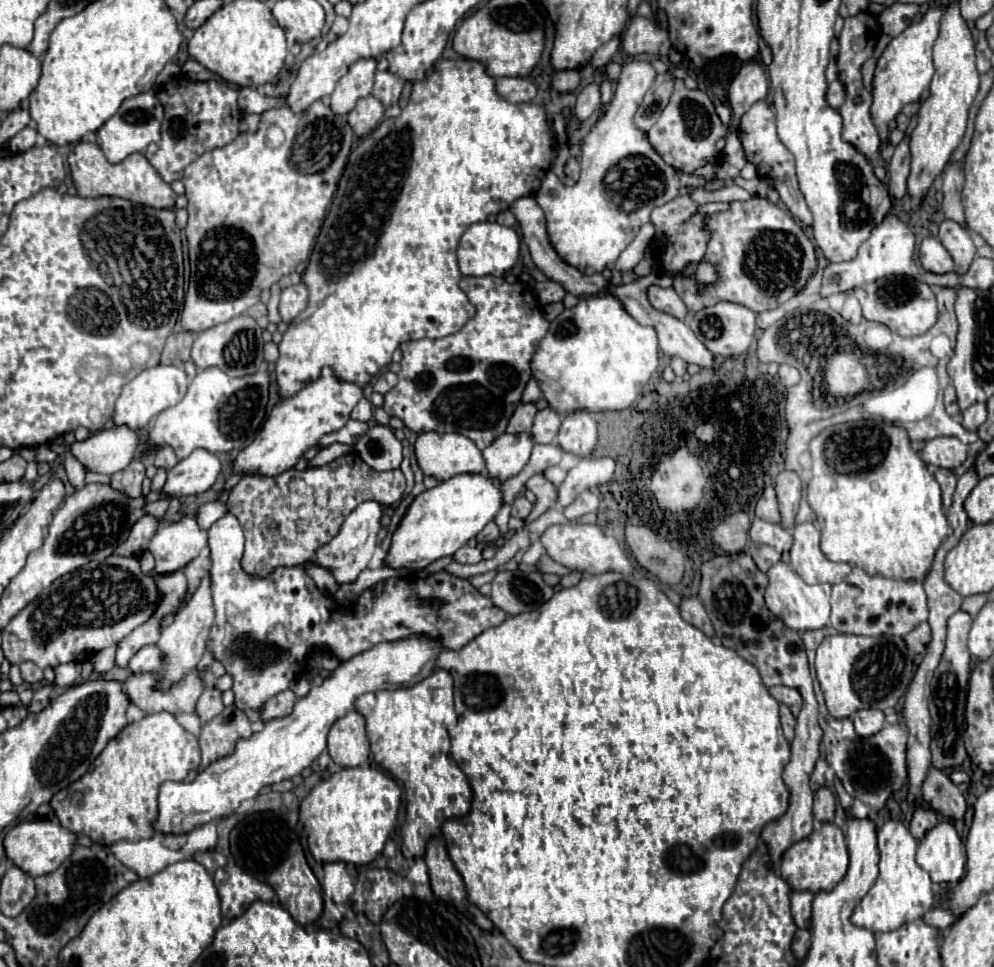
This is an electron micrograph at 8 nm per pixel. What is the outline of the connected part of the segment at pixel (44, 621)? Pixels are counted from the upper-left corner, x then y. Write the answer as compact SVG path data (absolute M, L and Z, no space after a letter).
M107 557L103 561L91 561L83 567L79 567L73 573L67 573L51 583L51 587L43 589L37 599L33 599L21 613L17 613L11 623L3 631L3 655L9 663L23 663L31 661L45 667L57 667L61 663L77 661L83 663L97 651L111 647L113 643L119 643L123 637L127 637L135 627L147 623L161 601L161 593L155 583L155 575L143 573L141 563L135 557Z

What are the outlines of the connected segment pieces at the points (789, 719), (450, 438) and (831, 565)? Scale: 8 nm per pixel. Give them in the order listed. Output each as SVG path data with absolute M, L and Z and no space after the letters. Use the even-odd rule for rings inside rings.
M781 705L781 725L783 725L783 733L785 733L785 737L791 741L793 739L793 729L795 729L795 717L793 717L793 713L789 711L789 707L787 705Z
M435 431L421 433L415 443L415 455L417 455L423 475L431 475L437 481L451 479L453 475L459 475L459 473L483 473L485 471L485 461L483 461L481 451L475 447L471 439L459 433L447 433L447 435L439 435Z
M799 523L799 525L795 525L793 545L791 545L791 567L803 581L807 581L811 585L813 583L831 583L831 595L833 595L833 585L843 581L855 569L855 565L851 565L851 563L829 561L821 553L821 549L819 549L819 529L813 523Z

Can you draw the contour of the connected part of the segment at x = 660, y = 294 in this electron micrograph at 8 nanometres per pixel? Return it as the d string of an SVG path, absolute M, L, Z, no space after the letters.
M651 285L647 289L647 297L651 301L651 305L657 309L657 311L663 311L663 313L669 313L677 319L685 319L687 315L687 307L683 305L683 301L679 299L679 295L669 287L669 289L663 289L663 287L657 287L657 285Z

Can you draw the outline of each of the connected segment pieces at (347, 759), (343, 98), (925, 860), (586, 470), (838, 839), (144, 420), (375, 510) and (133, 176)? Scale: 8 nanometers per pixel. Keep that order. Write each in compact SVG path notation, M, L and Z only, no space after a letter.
M349 711L335 721L329 731L329 755L339 767L359 767L369 757L369 741L365 735L365 719L359 711Z
M361 59L351 65L349 73L337 83L331 95L331 109L335 115L347 115L361 97L371 95L375 77L375 59Z
M941 821L937 827L927 831L927 835L919 841L917 863L931 875L933 883L959 883L965 875L965 861L967 857L965 857L963 843L949 821Z
M585 457L565 477L557 489L557 505L565 509L579 493L607 483L613 477L615 461L611 457Z
M821 823L809 837L791 845L781 859L779 873L793 891L831 891L847 873L849 855L843 831L835 823Z
M157 365L157 367L145 369L123 387L115 403L113 425L125 425L129 429L141 429L149 425L155 419L155 415L159 415L161 411L165 411L167 407L183 399L183 395L187 393L187 385L189 385L189 377L179 365Z
M365 501L363 505L359 505L357 509L351 511L351 515L345 519L345 523L341 525L337 537L333 537L329 543L321 545L315 551L315 559L313 563L319 567L325 567L333 573L335 581L339 585L343 583L353 583L357 579L357 575L367 567L375 545L377 545L377 533L379 533L379 519L383 515L383 507L375 505L375 501Z
M77 143L73 151L69 153L69 169L73 177L73 185L77 189L79 197L101 197L101 195L111 195L111 197L121 197L129 199L139 205L147 205L153 209L173 209L177 195L165 183L159 173L149 165L143 153L131 153L125 157L121 163L113 165L105 159L103 151L95 143Z

